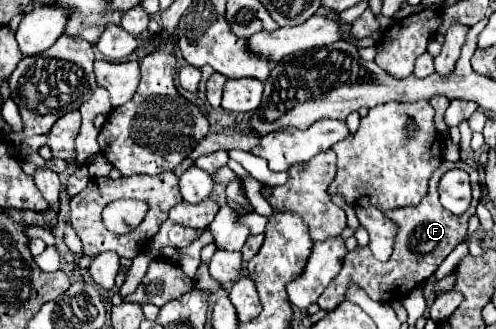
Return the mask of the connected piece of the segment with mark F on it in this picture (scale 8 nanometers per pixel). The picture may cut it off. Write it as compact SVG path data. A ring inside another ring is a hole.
M442 161L440 167L432 173L432 179L430 179L430 191L428 195L424 197L424 201L420 201L420 205L416 207L408 207L408 209L396 209L392 213L386 213L388 219L396 221L400 225L400 233L396 235L396 243L394 243L394 253L392 257L382 263L382 261L376 261L372 251L368 247L356 247L354 251L350 251L346 257L344 257L344 265L342 265L342 271L332 279L332 283L326 287L326 291L320 295L320 301L318 305L326 311L332 311L338 303L344 301L344 293L346 293L346 287L348 283L358 283L362 289L366 289L366 293L374 299L374 301L380 301L380 303L392 303L392 301L402 301L404 295L408 295L412 289L416 289L418 285L422 285L424 281L428 281L436 269L440 267L440 263L448 257L448 253L464 241L466 237L466 231L468 231L468 221L470 217L476 213L476 205L480 201L480 173L466 165L464 161L458 161L458 163L452 163L452 161ZM448 169L464 169L468 175L470 175L470 185L472 185L472 203L470 203L470 209L462 215L454 215L450 213L448 209L444 209L440 205L440 199L438 199L438 183L442 179L442 175L448 171Z

